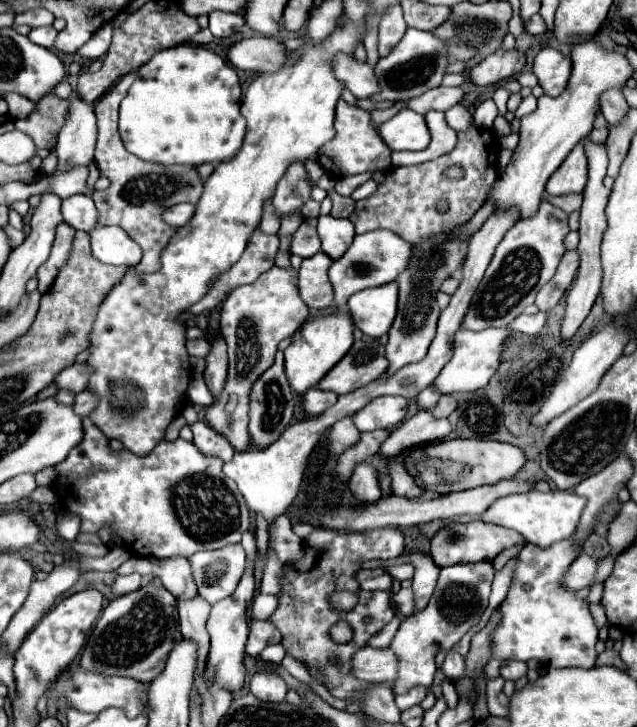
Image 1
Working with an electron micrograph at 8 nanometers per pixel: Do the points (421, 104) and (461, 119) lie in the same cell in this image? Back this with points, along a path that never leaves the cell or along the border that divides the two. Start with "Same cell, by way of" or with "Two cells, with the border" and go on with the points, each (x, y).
Two cells, with the border (445, 112), (448, 109), (450, 109), (450, 107), (463, 103)

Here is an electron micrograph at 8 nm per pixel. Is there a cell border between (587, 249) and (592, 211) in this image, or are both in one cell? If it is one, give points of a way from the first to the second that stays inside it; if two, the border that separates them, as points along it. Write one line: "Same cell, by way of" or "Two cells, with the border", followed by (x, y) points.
Same cell, by way of (588, 248)

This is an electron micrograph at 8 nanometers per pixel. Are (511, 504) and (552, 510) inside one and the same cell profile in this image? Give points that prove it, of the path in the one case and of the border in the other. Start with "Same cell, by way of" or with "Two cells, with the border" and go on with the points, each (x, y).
Same cell, by way of (531, 506)

